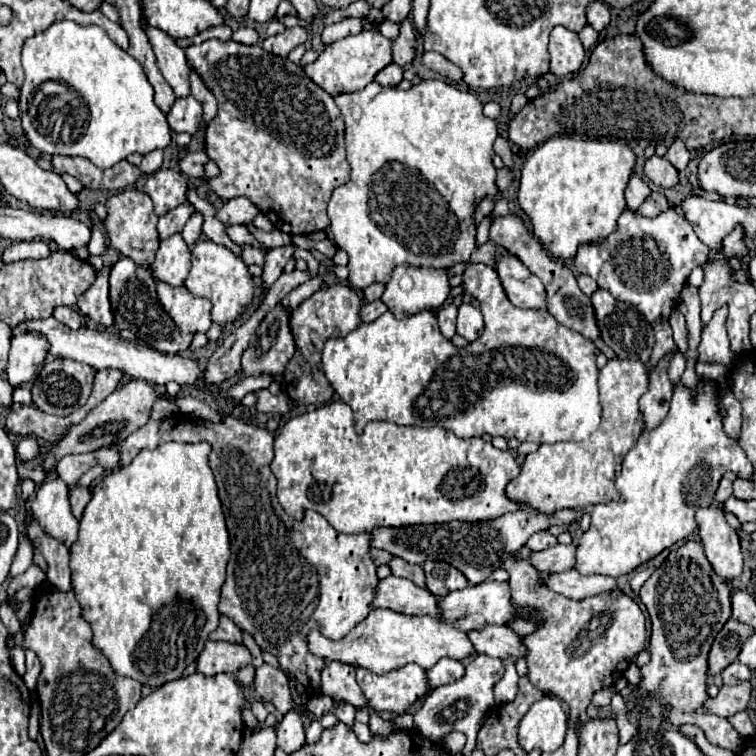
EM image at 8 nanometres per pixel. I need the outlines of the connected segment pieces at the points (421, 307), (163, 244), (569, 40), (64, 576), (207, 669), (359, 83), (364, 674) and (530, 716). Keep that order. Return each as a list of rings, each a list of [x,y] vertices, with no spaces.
[[[398,265],[386,283],[386,291],[382,295],[382,301],[388,305],[388,309],[398,317],[410,317],[420,311],[432,311],[436,313],[444,303],[450,299],[450,271],[448,267],[434,269],[434,267],[414,267],[414,265]]]
[[[180,233],[160,241],[160,249],[154,261],[154,277],[176,287],[186,281],[190,269],[190,249]]]
[[[556,27],[550,33],[550,73],[556,77],[568,77],[580,71],[586,51],[574,31]]]
[[[32,521],[28,525],[28,537],[32,537],[32,541],[36,541],[40,545],[40,551],[44,553],[46,561],[48,561],[48,581],[50,585],[60,591],[60,593],[68,593],[72,591],[72,581],[70,581],[70,567],[68,567],[68,549],[64,547],[62,541],[56,541],[54,537],[48,537],[40,525],[36,525],[36,521]]]
[[[208,641],[200,657],[196,659],[196,671],[202,675],[236,673],[250,663],[250,651],[244,645],[232,645],[226,641]]]
[[[362,31],[358,35],[344,37],[328,45],[314,63],[304,67],[304,71],[326,93],[336,95],[336,93],[346,93],[346,91],[350,93],[364,89],[376,77],[376,73],[390,63],[392,63],[392,39],[382,37],[378,31]]]
[[[406,665],[404,669],[398,669],[398,671],[392,671],[392,673],[386,673],[386,675],[376,675],[376,673],[360,667],[356,671],[356,681],[358,681],[358,685],[360,685],[360,689],[362,689],[362,693],[368,701],[368,709],[372,709],[374,713],[402,715],[412,705],[422,701],[430,691],[426,669],[422,669],[420,665]]]
[[[544,695],[536,701],[518,727],[518,743],[524,751],[556,751],[566,737],[568,715],[558,697]]]

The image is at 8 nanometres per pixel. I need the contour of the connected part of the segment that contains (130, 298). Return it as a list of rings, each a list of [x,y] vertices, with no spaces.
[[[124,257],[110,269],[110,303],[116,321],[124,321],[124,327],[134,331],[138,341],[152,345],[152,349],[164,355],[178,355],[186,351],[194,339],[192,333],[182,333],[176,323],[164,313],[158,297],[156,297],[156,283],[148,269],[142,269],[132,259]]]

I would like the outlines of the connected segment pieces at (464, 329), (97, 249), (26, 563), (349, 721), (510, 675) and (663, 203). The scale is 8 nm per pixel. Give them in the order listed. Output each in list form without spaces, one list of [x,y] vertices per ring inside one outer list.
[[[462,303],[458,307],[458,321],[456,321],[456,327],[458,327],[458,335],[466,337],[468,341],[476,341],[484,323],[482,323],[482,315],[480,315],[480,309],[476,309],[474,305],[470,303]]]
[[[92,225],[92,241],[88,243],[90,255],[104,255],[106,253],[106,239],[102,235],[102,229]]]
[[[26,535],[20,537],[20,545],[18,545],[18,553],[14,557],[12,569],[10,569],[10,577],[22,575],[28,567],[32,565],[32,547],[30,547],[30,539]]]
[[[338,703],[336,705],[336,717],[340,723],[348,725],[348,727],[354,727],[354,721],[356,721],[356,707],[348,705],[348,703]]]
[[[504,659],[504,669],[506,669],[504,677],[494,687],[496,705],[510,703],[516,697],[516,691],[518,691],[518,673],[516,673],[514,663],[510,659]]]
[[[650,193],[646,199],[644,199],[644,203],[638,207],[638,213],[640,215],[644,215],[644,217],[656,217],[656,215],[660,215],[664,209],[668,209],[668,201],[666,201],[666,197],[662,195],[662,193]]]

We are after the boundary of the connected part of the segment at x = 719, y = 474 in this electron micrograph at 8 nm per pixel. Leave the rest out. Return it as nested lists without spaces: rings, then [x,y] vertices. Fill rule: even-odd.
[[[700,377],[696,391],[684,383],[676,383],[672,389],[668,415],[660,425],[642,431],[636,445],[626,453],[622,461],[622,471],[616,477],[616,489],[624,501],[611,501],[598,504],[592,511],[592,531],[586,531],[576,547],[576,571],[582,575],[610,575],[620,577],[630,573],[638,565],[660,555],[666,547],[672,547],[678,541],[684,541],[694,529],[694,513],[698,507],[708,507],[714,503],[714,493],[720,485],[724,473],[734,471],[742,479],[752,479],[752,463],[746,453],[724,433],[724,409],[718,403],[718,387],[714,379]]]

